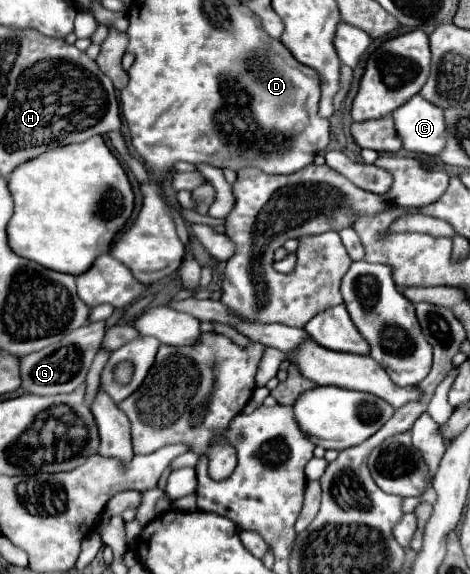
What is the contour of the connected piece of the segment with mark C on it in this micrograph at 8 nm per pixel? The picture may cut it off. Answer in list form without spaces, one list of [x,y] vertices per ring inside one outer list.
[[[419,94],[413,96],[405,106],[397,108],[393,112],[393,120],[405,150],[437,156],[445,148],[447,128],[443,110],[431,106]]]

